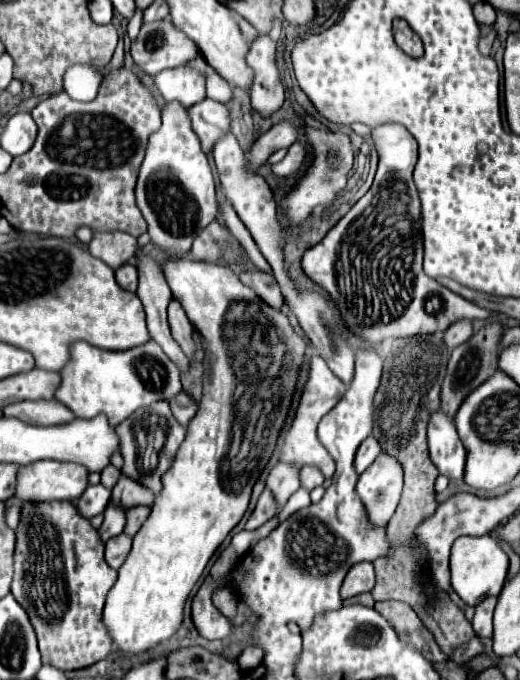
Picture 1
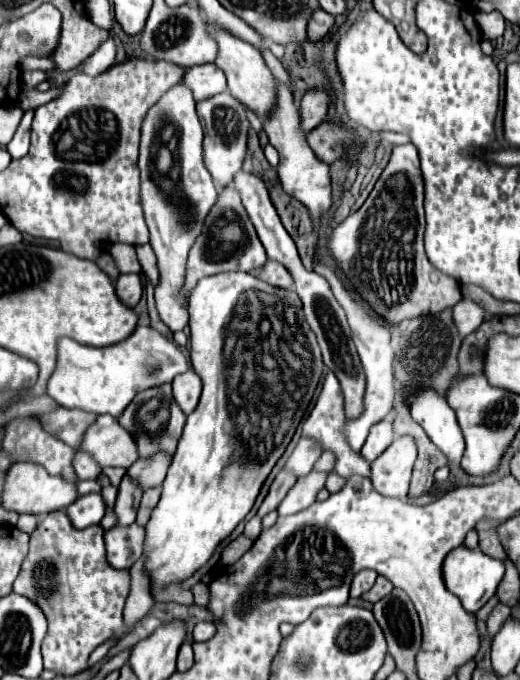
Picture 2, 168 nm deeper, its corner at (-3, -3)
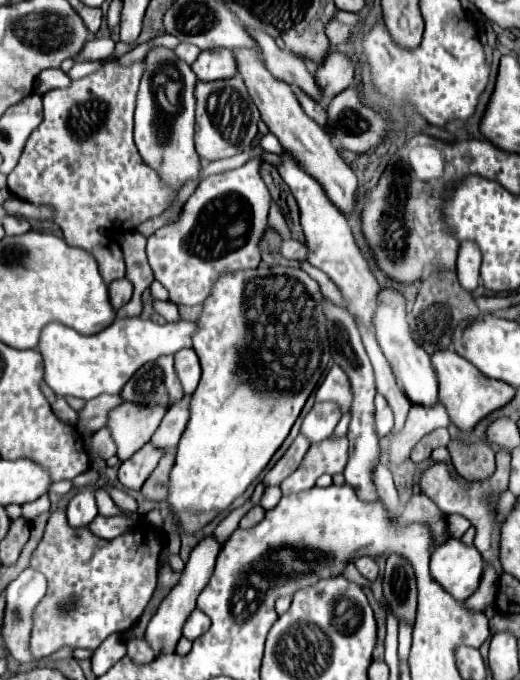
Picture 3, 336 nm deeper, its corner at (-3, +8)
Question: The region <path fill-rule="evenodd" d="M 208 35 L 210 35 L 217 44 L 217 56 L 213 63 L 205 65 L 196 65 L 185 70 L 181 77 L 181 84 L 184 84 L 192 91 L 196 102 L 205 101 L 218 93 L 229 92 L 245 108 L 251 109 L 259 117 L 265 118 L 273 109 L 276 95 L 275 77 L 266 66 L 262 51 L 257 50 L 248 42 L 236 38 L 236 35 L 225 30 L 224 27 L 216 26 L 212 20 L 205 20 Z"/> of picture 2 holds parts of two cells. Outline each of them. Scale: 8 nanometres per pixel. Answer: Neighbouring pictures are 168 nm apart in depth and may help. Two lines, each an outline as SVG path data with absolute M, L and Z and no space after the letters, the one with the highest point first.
M205 20L208 35L210 35L217 44L217 56L213 64L217 65L224 73L227 80L227 90L240 103L245 105L245 108L251 109L259 117L265 118L273 109L276 95L275 77L266 66L262 51L257 50L248 42L236 38L236 35L225 30L224 27L216 26L212 20Z
M213 63L196 65L186 69L180 83L192 91L196 102L205 101L218 93L228 91L226 76Z

